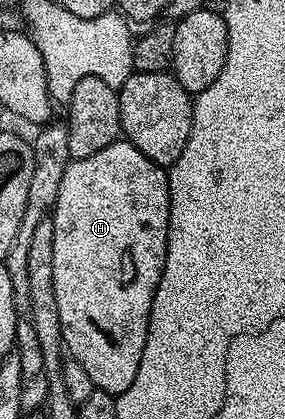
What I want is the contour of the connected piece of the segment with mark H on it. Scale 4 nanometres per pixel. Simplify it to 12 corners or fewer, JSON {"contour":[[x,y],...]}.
{"contour":[[68,162],[50,218],[67,354],[130,389],[166,261],[168,172]]}

